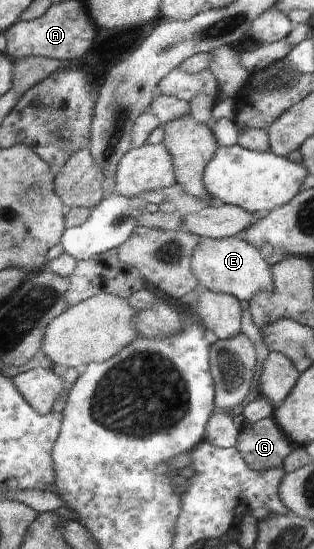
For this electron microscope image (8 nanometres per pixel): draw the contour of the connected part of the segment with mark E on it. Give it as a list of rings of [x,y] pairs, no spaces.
[[[239,235],[223,239],[200,237],[200,244],[192,254],[192,270],[200,279],[201,288],[223,292],[240,301],[251,301],[257,293],[273,292],[275,285],[273,272],[259,254],[259,249]]]

